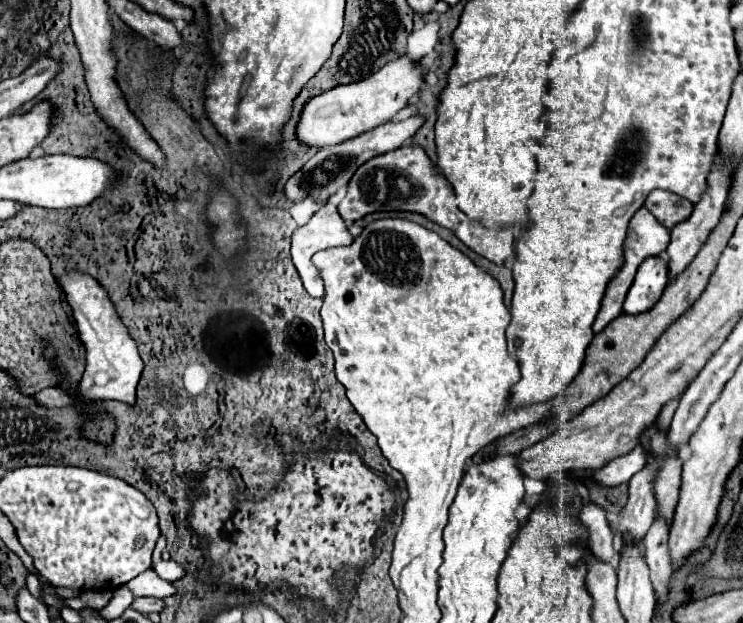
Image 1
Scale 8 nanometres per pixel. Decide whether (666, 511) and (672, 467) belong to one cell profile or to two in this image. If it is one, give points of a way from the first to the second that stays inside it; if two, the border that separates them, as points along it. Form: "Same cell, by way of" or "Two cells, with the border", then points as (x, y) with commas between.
Same cell, by way of (670, 489)

